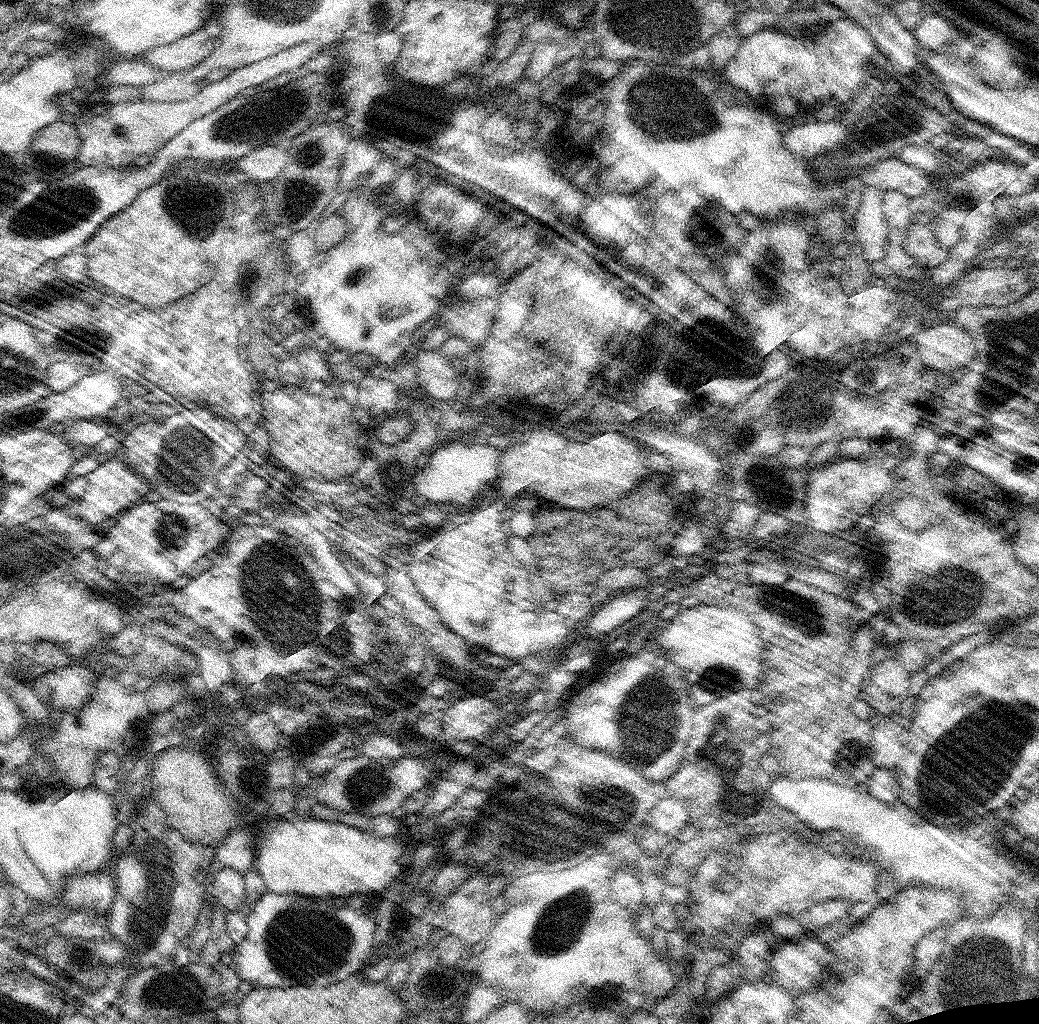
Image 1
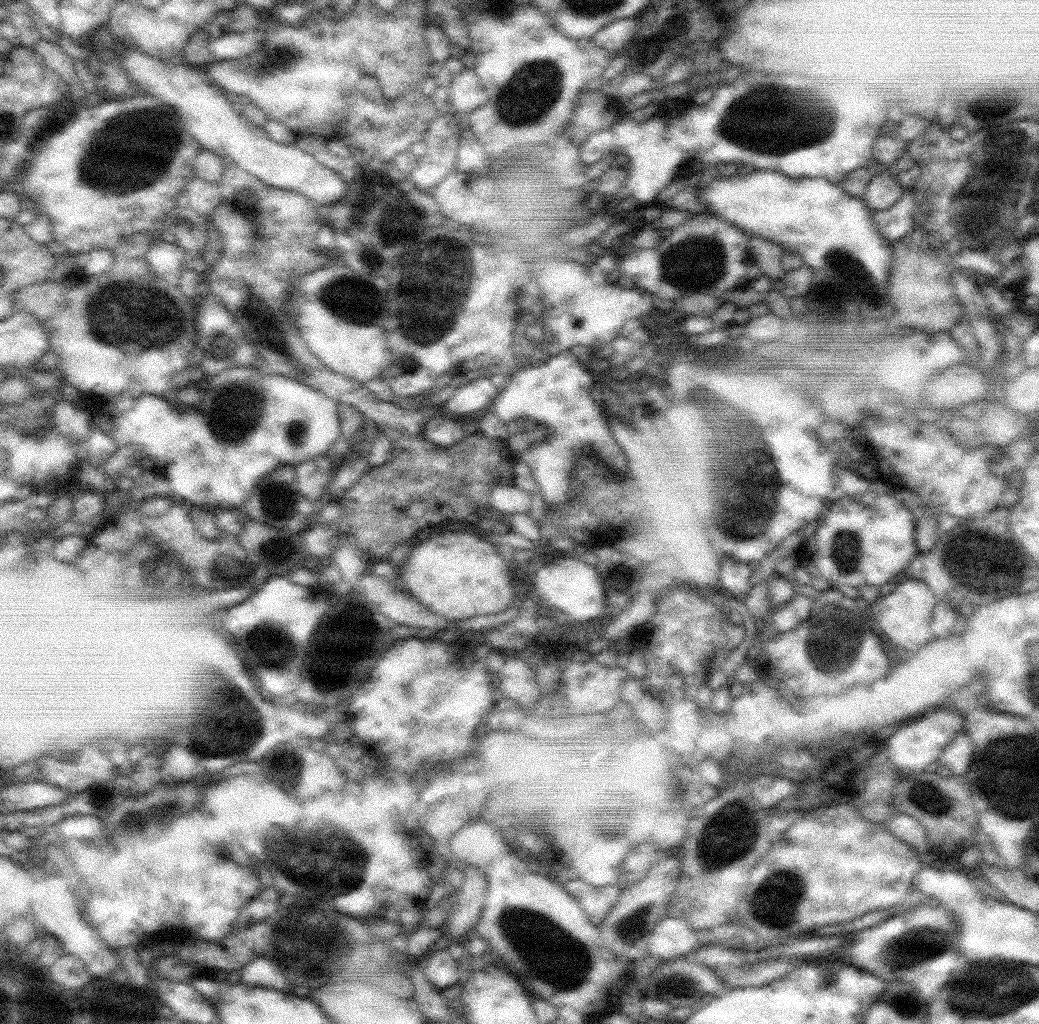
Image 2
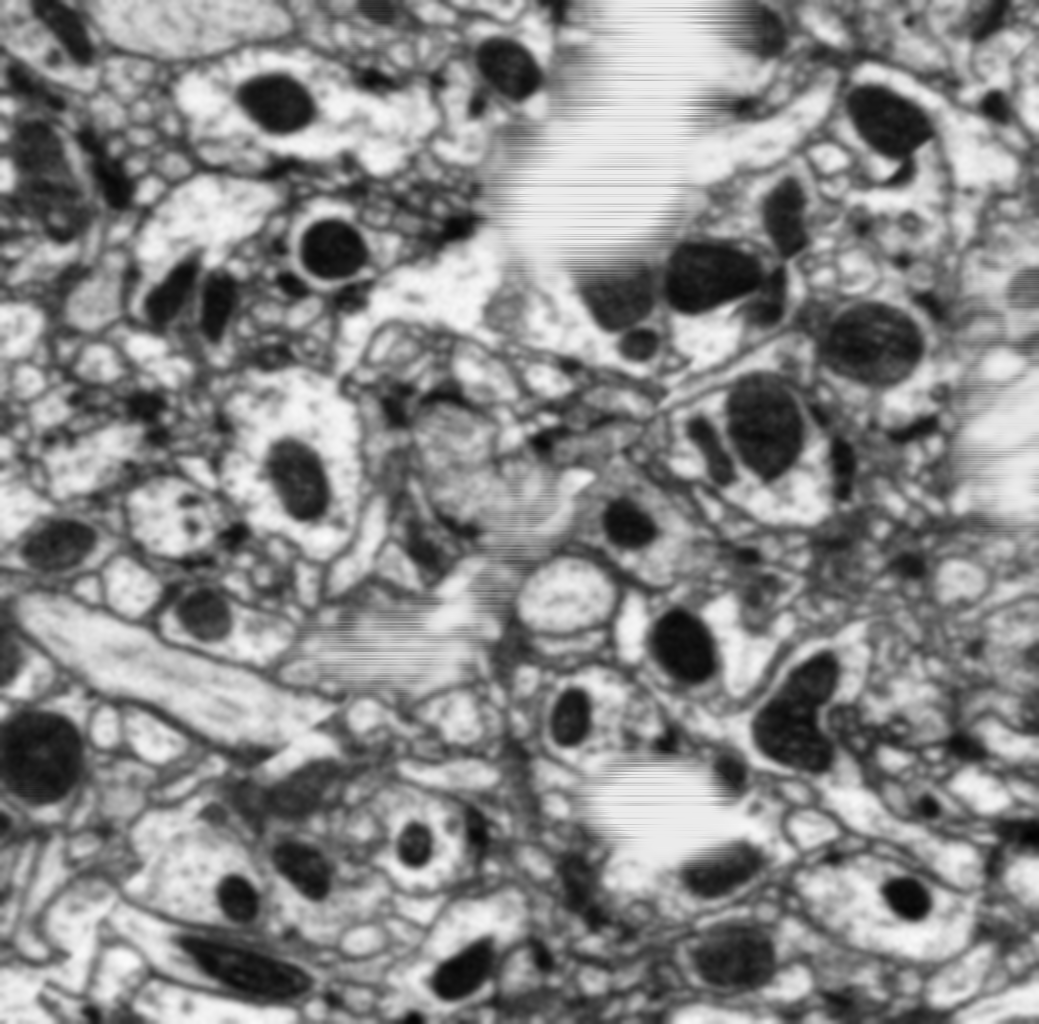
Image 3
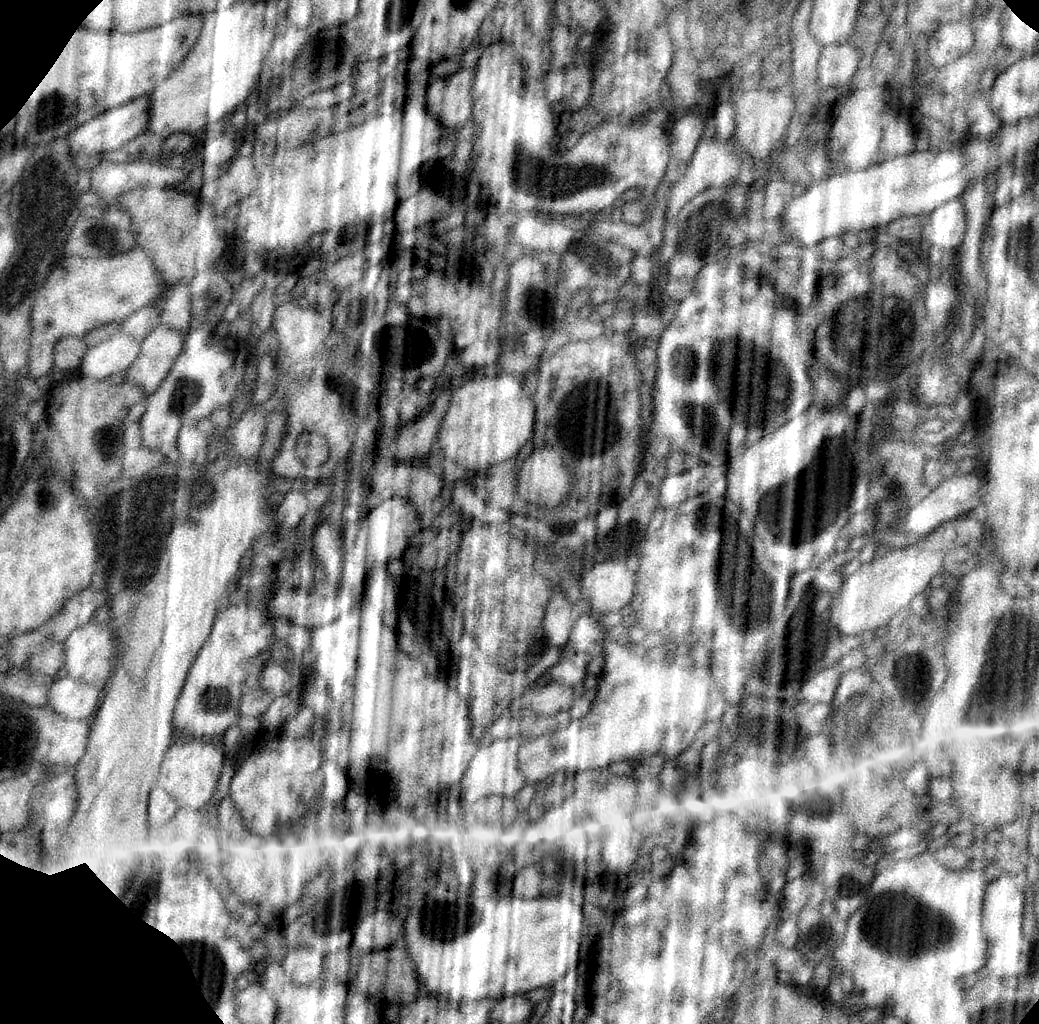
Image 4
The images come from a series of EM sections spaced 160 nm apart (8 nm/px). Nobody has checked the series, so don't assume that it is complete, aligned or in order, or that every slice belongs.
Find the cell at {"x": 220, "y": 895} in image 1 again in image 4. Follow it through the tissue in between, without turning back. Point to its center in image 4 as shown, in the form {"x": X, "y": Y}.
{"x": 507, "y": 1011}

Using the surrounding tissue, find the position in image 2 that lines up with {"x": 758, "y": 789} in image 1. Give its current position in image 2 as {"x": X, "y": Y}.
{"x": 333, "y": 182}

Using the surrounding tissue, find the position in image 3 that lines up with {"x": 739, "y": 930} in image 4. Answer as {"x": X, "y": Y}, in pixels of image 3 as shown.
{"x": 337, "y": 73}

